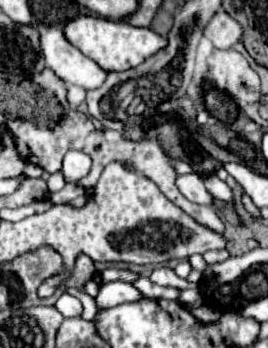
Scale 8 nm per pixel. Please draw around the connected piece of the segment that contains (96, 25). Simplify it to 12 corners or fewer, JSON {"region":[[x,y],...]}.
{"region":[[98,16],[66,24],[66,38],[106,72],[166,48],[150,28]]}

